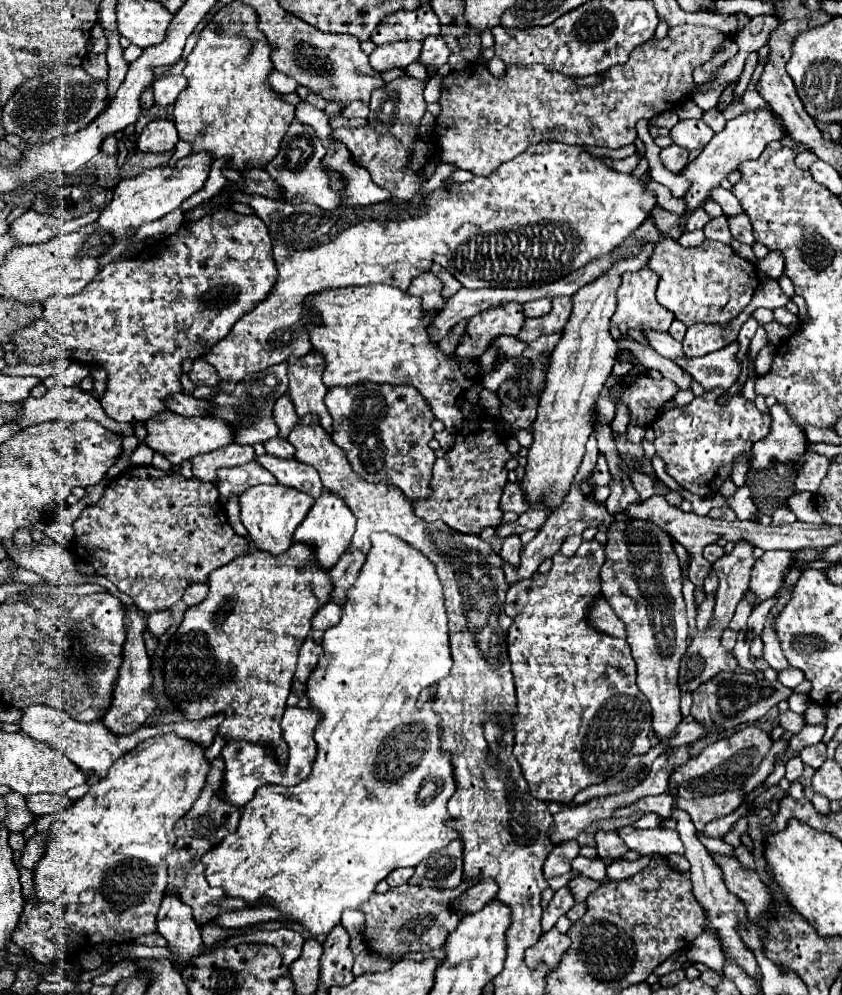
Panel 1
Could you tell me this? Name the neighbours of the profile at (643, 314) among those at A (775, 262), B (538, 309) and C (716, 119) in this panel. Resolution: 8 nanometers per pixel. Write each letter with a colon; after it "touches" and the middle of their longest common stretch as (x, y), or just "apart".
A: apart
B: apart
C: apart

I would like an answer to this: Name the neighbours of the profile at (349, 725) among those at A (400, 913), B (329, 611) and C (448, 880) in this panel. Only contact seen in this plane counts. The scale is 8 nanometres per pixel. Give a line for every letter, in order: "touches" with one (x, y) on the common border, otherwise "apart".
A: touches (365, 901)
B: touches (339, 619)
C: touches (435, 851)

